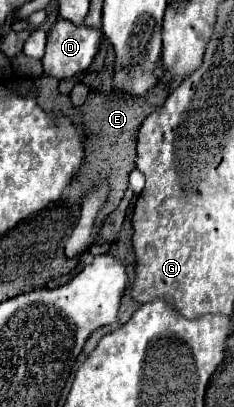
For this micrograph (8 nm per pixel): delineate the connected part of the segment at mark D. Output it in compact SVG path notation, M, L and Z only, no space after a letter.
M58 19L48 33L46 53L42 57L44 73L66 79L84 71L100 49L100 35L96 27Z

